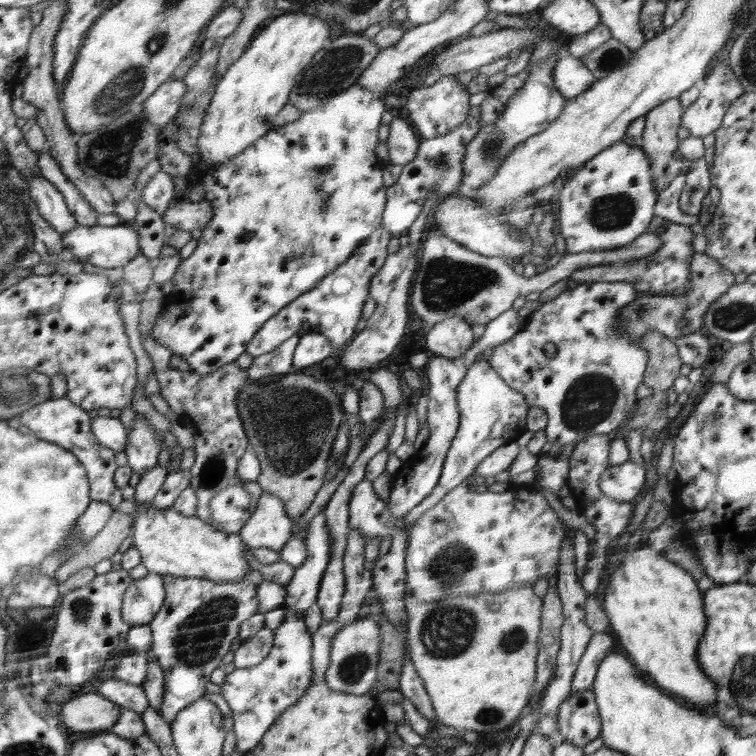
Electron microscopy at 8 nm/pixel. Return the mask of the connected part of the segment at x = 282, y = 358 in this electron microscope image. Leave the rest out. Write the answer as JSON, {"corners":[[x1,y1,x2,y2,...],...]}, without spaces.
{"corners":[[296,334,278,345,272,352,254,358,247,369,247,382,254,383,261,378,290,374,294,351,299,340,300,335]]}

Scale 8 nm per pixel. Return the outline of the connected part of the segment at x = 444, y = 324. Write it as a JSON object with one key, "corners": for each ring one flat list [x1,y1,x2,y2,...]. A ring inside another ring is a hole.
{"corners":[[447,316,426,334,426,348,446,359,463,356,474,343,472,327,464,317]]}

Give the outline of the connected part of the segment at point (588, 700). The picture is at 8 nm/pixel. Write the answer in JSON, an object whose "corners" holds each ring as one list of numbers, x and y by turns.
{"corners":[[592,688,566,697,555,721,565,740,580,748,601,736,600,708]]}

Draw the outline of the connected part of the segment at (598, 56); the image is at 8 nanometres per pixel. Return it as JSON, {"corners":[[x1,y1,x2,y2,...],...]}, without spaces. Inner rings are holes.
{"corners":[[608,39,598,48,590,50,588,54,580,56,582,63,593,72,594,80,600,80,614,72,617,68,622,68,626,62,630,62,633,50,622,44,619,40]]}

